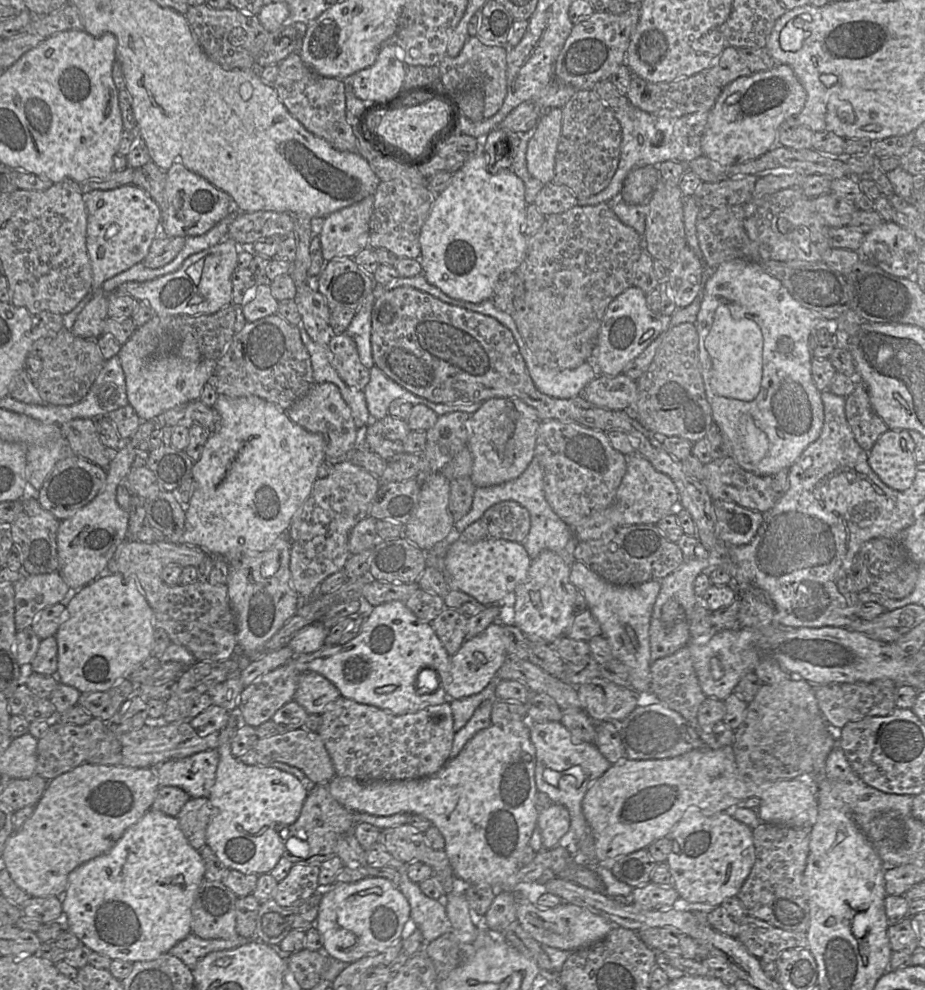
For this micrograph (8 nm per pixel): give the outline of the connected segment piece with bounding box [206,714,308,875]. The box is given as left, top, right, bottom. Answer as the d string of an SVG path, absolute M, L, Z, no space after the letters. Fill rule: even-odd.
M234 714L227 725L220 730L218 751L220 760L216 772L216 782L208 797L211 817L206 830L206 844L228 869L244 874L270 873L285 852L285 844L279 831L293 824L300 816L308 795L306 784L296 776L270 766L246 765L231 752L232 739L239 728L234 725Z

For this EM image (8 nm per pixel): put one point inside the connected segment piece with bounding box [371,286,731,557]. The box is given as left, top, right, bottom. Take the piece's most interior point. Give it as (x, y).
(444, 353)

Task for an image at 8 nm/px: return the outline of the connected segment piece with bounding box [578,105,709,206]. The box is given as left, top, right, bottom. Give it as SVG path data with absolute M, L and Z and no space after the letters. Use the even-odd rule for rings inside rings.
M632 105L614 109L615 118L622 130L621 152L618 167L608 186L588 198L578 199L578 205L597 205L619 196L628 173L638 167L658 165L673 160L684 165L703 155L701 138L706 128L709 112L696 112L678 118L656 117Z

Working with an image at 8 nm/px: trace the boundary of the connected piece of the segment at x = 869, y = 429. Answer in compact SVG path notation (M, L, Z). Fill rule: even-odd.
M857 381L853 392L845 399L845 415L855 440L870 451L877 439L889 428L876 414L865 385Z

